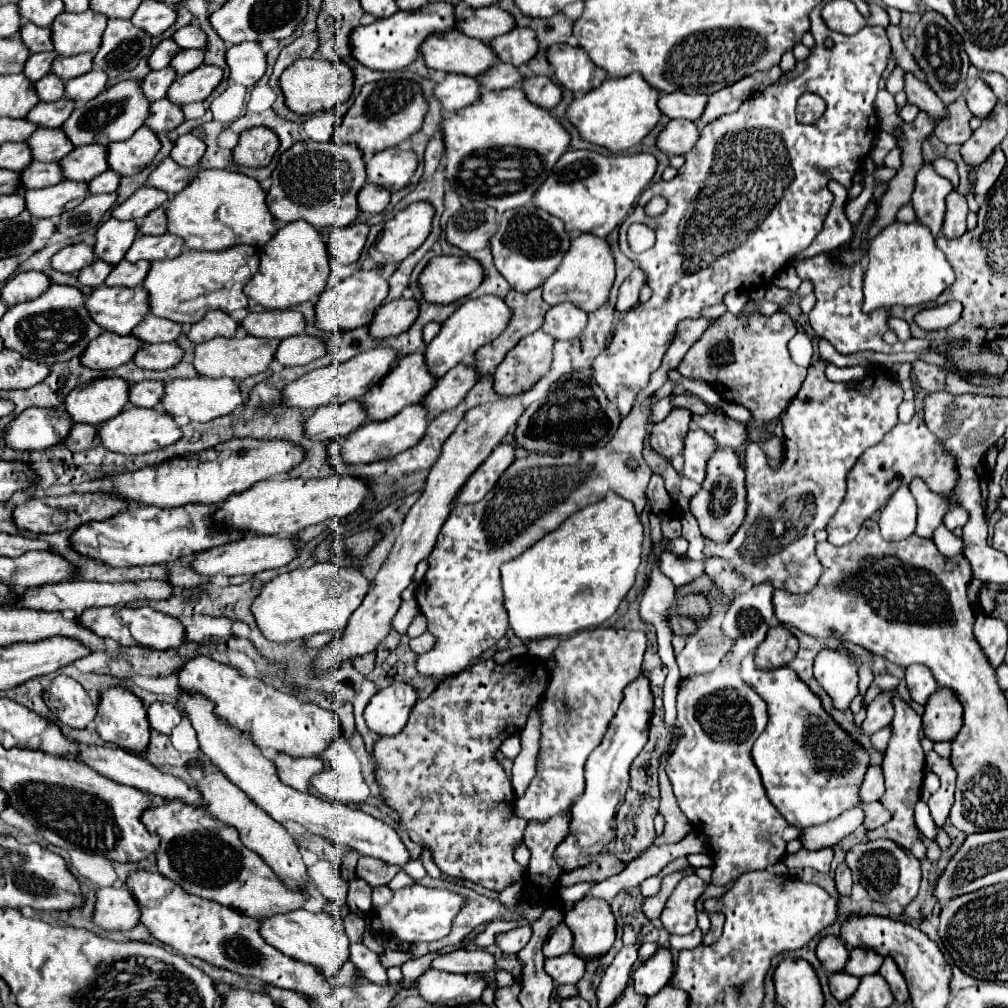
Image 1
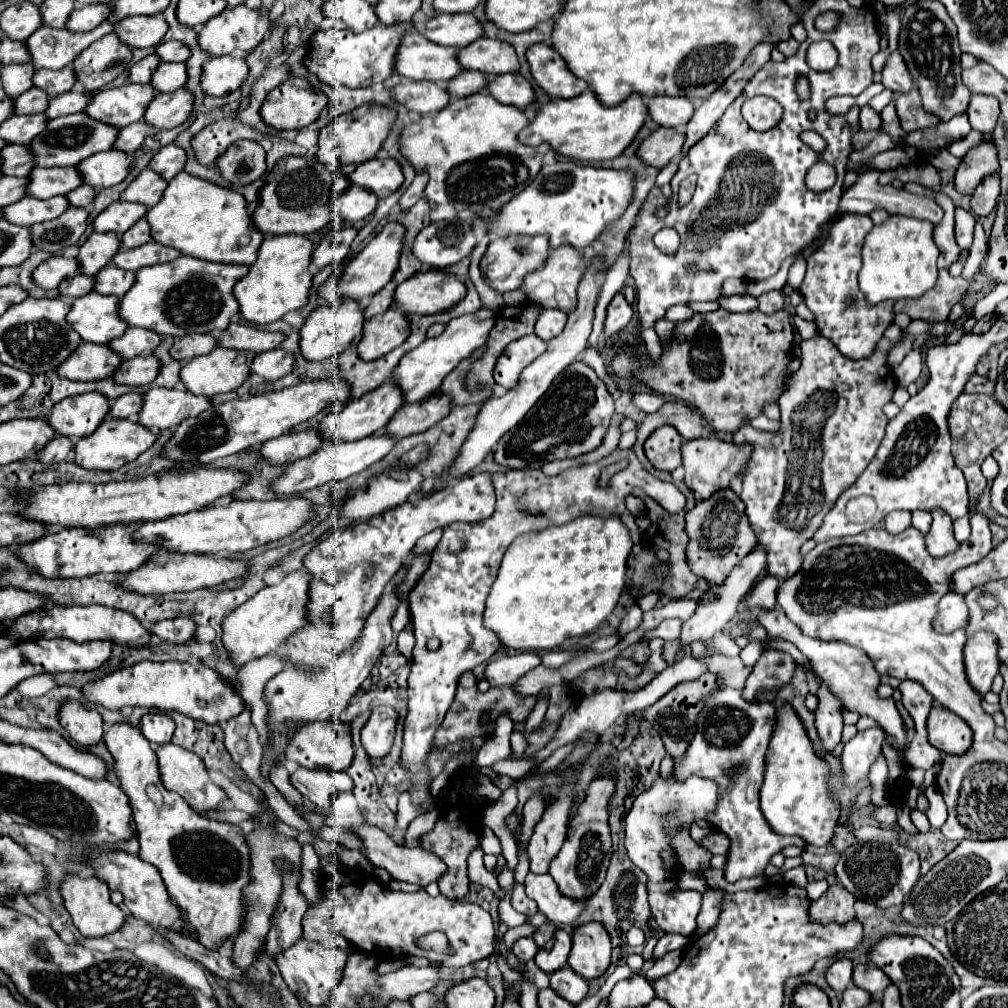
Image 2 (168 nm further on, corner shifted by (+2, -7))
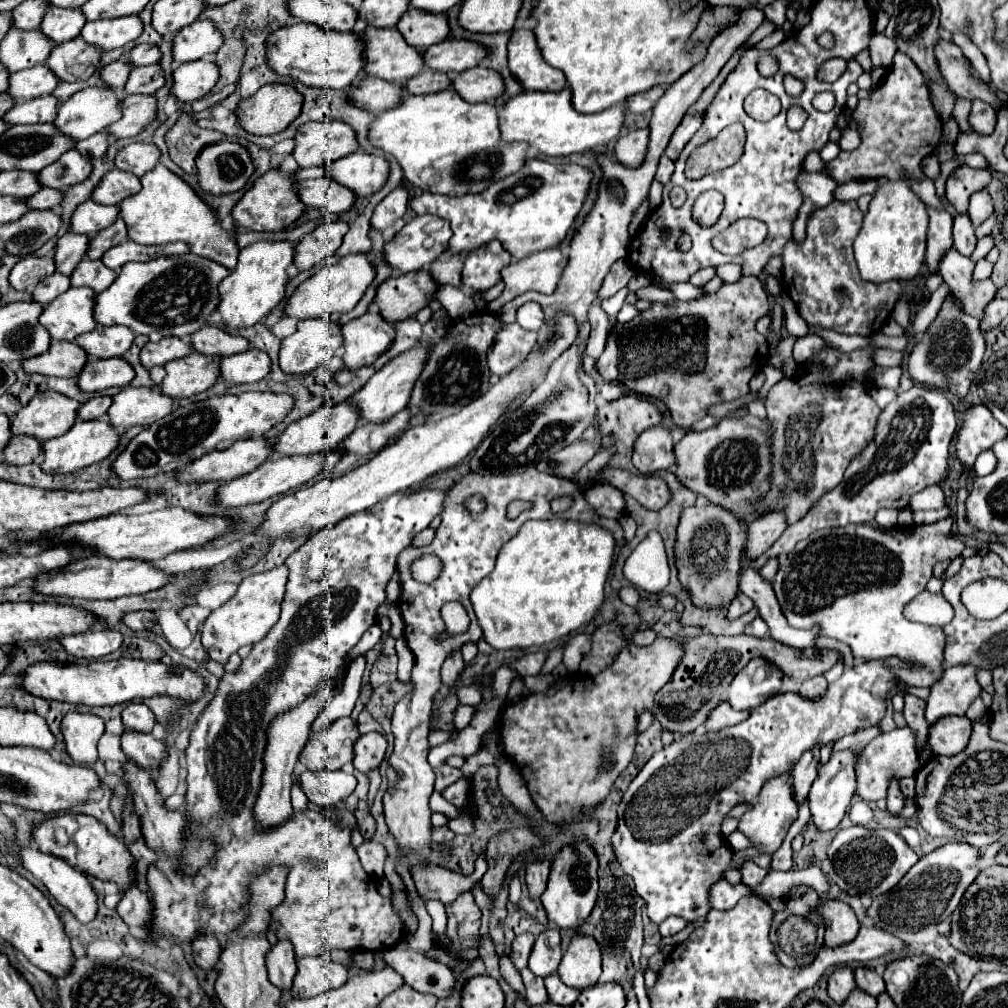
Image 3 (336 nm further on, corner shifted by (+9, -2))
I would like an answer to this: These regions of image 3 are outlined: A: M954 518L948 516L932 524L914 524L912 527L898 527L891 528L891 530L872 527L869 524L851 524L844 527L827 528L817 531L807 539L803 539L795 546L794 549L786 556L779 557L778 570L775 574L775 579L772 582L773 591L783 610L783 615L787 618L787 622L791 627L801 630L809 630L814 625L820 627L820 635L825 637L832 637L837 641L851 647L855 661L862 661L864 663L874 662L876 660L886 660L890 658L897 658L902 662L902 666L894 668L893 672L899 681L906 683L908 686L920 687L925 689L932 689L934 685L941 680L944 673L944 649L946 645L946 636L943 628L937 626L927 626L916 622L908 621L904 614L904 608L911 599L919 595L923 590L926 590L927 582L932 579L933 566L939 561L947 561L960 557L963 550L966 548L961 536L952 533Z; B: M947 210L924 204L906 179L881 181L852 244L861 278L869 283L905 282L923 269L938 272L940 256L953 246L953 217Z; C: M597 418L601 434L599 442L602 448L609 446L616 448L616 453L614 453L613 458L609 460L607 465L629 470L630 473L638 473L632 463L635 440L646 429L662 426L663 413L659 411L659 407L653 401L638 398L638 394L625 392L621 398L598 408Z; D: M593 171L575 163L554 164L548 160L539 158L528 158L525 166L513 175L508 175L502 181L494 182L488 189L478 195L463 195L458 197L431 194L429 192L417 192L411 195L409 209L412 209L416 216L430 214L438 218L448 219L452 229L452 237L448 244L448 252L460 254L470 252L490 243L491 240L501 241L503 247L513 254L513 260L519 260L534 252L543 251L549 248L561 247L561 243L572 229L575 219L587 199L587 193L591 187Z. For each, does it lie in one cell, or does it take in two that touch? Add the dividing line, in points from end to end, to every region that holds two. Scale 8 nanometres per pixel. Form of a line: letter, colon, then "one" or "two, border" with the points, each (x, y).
A: one
B: two, border (926, 205), (925, 210), (928, 223), (925, 235), (925, 268)
C: one
D: one

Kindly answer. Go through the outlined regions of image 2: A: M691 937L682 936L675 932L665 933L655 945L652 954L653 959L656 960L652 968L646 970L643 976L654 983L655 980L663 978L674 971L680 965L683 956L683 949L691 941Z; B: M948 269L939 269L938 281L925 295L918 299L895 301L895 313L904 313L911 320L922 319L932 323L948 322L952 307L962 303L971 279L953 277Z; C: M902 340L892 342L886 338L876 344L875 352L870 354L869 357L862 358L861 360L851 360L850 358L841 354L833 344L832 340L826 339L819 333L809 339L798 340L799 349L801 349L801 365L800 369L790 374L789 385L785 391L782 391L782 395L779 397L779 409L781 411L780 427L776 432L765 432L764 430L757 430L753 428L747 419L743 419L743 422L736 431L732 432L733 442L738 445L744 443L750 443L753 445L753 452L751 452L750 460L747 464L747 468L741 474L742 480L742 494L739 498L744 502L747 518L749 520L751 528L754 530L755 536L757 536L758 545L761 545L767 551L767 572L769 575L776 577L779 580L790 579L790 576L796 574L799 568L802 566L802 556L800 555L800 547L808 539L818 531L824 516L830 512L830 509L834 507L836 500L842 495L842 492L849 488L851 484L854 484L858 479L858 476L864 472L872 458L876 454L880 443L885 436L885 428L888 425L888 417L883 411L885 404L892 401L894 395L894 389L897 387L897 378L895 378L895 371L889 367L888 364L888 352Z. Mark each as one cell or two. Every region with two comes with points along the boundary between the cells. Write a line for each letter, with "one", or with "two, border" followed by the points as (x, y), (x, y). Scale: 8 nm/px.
A: two, border (682, 950), (671, 949), (656, 960)
B: one
C: one

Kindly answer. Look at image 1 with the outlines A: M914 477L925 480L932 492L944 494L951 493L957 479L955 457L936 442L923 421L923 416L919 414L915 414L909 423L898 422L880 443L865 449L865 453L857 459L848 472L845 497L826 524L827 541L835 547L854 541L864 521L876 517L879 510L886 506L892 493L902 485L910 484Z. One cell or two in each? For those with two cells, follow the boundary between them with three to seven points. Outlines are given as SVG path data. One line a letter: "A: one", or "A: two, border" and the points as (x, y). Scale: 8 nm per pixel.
A: one

